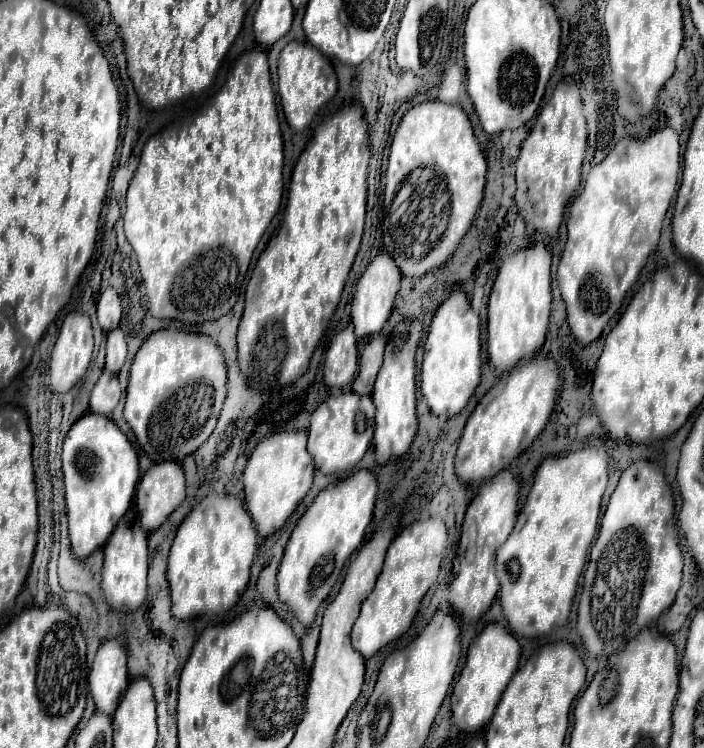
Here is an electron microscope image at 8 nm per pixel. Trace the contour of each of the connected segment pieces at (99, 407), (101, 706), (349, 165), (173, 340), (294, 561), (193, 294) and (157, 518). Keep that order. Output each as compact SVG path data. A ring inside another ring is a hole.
M104 370L90 396L90 412L110 416L120 400L120 394L122 394L122 390L118 384L118 376L108 374L108 370Z
M106 640L100 646L88 676L88 684L96 710L100 710L104 716L112 716L130 684L126 652L118 640Z
M348 104L318 124L314 138L294 166L282 226L276 236L270 238L252 272L246 288L246 308L238 328L238 364L246 382L258 392L284 388L306 374L318 340L324 336L324 330L338 308L364 232L368 160L370 136L362 106Z
M166 330L154 332L144 346L140 346L134 364L130 368L130 382L124 404L124 418L134 430L140 446L152 458L176 458L180 462L184 456L198 450L216 428L220 406L226 398L226 370L224 354L212 338L204 334L170 334Z
M358 470L346 480L324 488L294 528L278 570L278 598L288 604L304 626L312 626L318 606L336 586L346 560L362 546L366 528L372 522L374 500L376 478L368 470Z
M250 50L250 52L246 52L246 54L242 54L238 58L238 62L234 64L234 70L226 78L226 84L216 94L216 98L212 100L208 110L204 110L202 114L197 113L192 118L178 123L176 126L174 124L167 127L146 142L146 146L142 150L142 156L140 156L138 170L134 174L134 178L132 178L132 182L130 182L130 188L128 188L128 194L126 194L124 232L126 232L128 242L132 244L136 256L138 256L140 272L142 272L144 286L146 286L146 292L148 292L148 302L150 302L148 306L150 306L150 312L156 318L172 318L172 320L180 320L180 322L190 322L190 324L196 322L198 324L198 322L218 320L228 310L232 310L232 306L238 300L244 276L246 276L250 260L252 260L252 254L254 254L262 234L270 226L272 218L280 210L282 194L284 194L282 166L284 166L284 144L282 144L280 120L278 120L278 112L276 112L276 96L274 96L272 80L270 80L268 56L266 56L264 50Z
M176 462L154 464L136 488L136 510L144 532L158 530L166 518L184 502L184 470Z

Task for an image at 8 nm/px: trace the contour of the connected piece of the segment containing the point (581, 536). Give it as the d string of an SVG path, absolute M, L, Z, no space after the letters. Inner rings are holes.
M590 440L588 446L570 452L566 456L548 456L540 468L536 470L534 484L522 508L526 516L524 524L518 522L508 540L498 548L498 580L500 580L500 604L504 608L504 616L512 628L512 632L520 636L542 636L548 634L554 626L566 624L570 616L570 606L576 596L578 578L584 570L588 550L594 542L598 530L600 502L608 482L608 452L600 440ZM516 558L520 562L518 578L512 578L506 564Z

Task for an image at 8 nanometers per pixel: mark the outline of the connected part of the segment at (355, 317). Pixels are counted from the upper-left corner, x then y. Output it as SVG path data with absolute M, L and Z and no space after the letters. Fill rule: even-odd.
M378 254L370 262L370 266L364 270L364 274L360 276L360 280L356 284L356 292L352 298L352 324L354 324L356 336L360 340L366 336L378 334L382 330L382 326L386 324L386 320L394 308L400 280L402 280L402 274L400 274L398 266L392 262L392 256L388 256L388 254Z

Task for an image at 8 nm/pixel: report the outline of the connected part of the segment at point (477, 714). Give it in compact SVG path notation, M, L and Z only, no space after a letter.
M498 624L486 626L468 648L466 664L452 690L452 724L462 732L482 732L492 720L496 704L518 668L520 644Z

